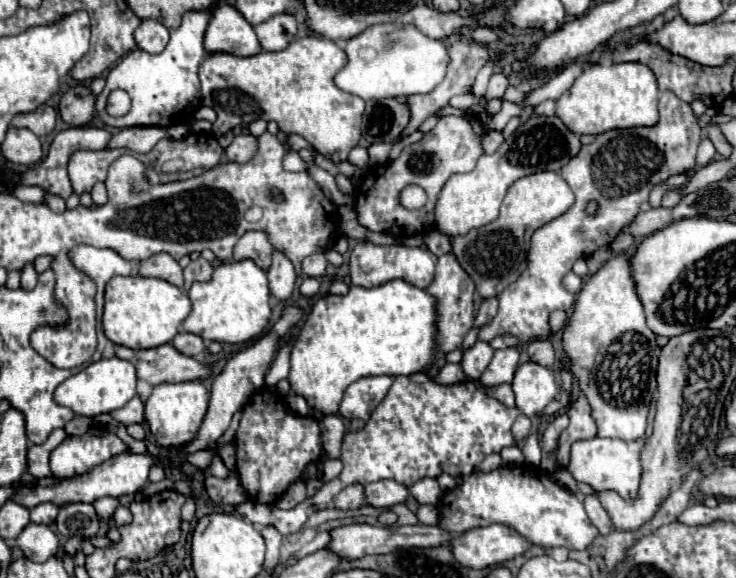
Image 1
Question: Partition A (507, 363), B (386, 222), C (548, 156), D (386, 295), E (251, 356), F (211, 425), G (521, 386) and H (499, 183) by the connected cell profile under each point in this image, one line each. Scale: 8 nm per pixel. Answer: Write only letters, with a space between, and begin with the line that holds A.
A
B
C H
D
E F
G

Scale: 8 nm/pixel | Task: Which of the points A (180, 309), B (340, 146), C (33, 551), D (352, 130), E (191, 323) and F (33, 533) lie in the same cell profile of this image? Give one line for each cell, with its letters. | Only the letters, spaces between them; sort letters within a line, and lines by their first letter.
A
B D
C F
E

